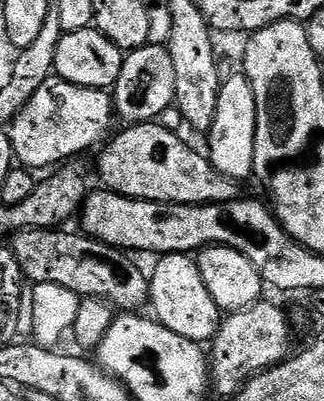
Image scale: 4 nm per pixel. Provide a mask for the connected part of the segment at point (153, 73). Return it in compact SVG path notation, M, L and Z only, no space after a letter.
M148 43L132 49L124 56L121 75L113 86L113 104L116 118L124 126L143 125L147 121L158 122L159 117L175 103L175 72L170 48L166 44Z

